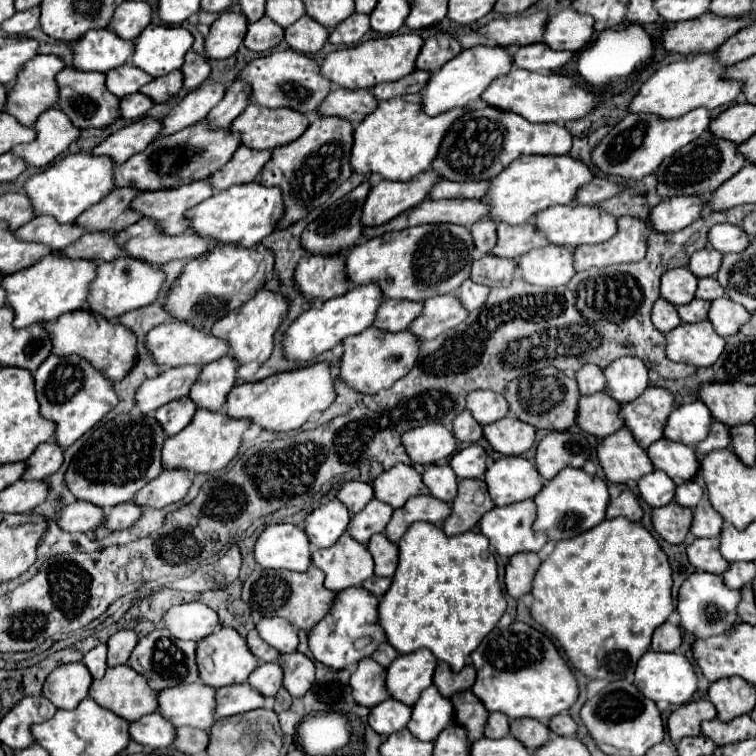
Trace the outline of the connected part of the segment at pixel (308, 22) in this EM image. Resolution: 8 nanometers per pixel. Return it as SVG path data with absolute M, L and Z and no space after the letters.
M308 15L300 17L300 21L284 29L284 41L300 53L318 53L326 43L326 39L328 39L328 29L324 29Z

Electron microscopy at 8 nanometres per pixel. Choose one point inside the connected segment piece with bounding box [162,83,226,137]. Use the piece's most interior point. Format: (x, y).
(197, 104)

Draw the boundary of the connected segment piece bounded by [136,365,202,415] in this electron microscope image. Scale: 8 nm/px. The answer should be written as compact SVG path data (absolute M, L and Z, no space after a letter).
M184 365L184 369L166 369L154 379L144 381L136 391L136 403L144 415L156 411L164 403L186 397L188 389L192 389L192 381L196 381L196 373L200 373L202 365Z

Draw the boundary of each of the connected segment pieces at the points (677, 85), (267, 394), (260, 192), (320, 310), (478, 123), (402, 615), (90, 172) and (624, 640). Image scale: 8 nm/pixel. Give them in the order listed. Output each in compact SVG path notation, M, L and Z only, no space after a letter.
M698 53L690 59L682 59L682 61L666 65L666 67L660 67L640 87L640 93L630 103L630 111L632 113L638 113L638 111L656 113L664 119L674 119L674 117L680 117L696 107L714 109L720 105L730 105L742 93L744 85L740 85L740 81L724 79L724 69L726 67L720 67L714 53Z
M320 361L300 369L276 373L256 383L236 385L228 395L228 415L234 419L248 417L252 423L270 429L270 431L292 431L302 427L312 413L326 411L336 399L332 363Z
M256 181L244 185L232 185L224 191L214 193L200 205L188 211L190 227L194 233L212 237L222 243L236 243L242 247L254 247L264 237L274 233L276 221L280 221L280 213L284 213L284 201L280 201L280 189L264 187Z
M376 283L354 285L348 293L340 295L340 297L332 297L332 299L312 307L310 311L302 313L290 325L290 329L284 333L286 357L306 363L306 361L312 361L314 357L318 357L320 353L332 349L344 337L362 333L364 329L368 329L372 325L372 321L376 317L376 309L380 307L382 299L384 299L384 293L380 293L380 285L376 285Z
M480 107L462 115L448 129L432 169L448 181L488 181L522 155L564 155L570 147L572 135L560 123L530 123L512 111Z
M418 521L408 527L398 543L398 551L398 569L392 577L392 585L378 605L378 623L384 629L388 643L398 653L412 653L426 647L434 653L436 659L448 663L452 671L460 671L466 665L468 655L496 627L506 611L506 599L498 583L498 567L494 555L488 549L488 539L474 531L446 537L440 527Z
M70 153L54 161L46 171L30 177L24 185L24 193L30 197L36 215L52 215L60 223L72 223L92 203L98 203L112 193L114 161L110 157L96 157L92 153Z
M624 517L604 519L596 529L556 543L548 559L542 561L532 583L534 603L530 605L530 615L562 647L574 671L590 679L618 681L624 679L624 669L626 675L634 675L636 661L648 651L654 629L674 611L670 589L670 563L656 539L640 523L630 523Z

